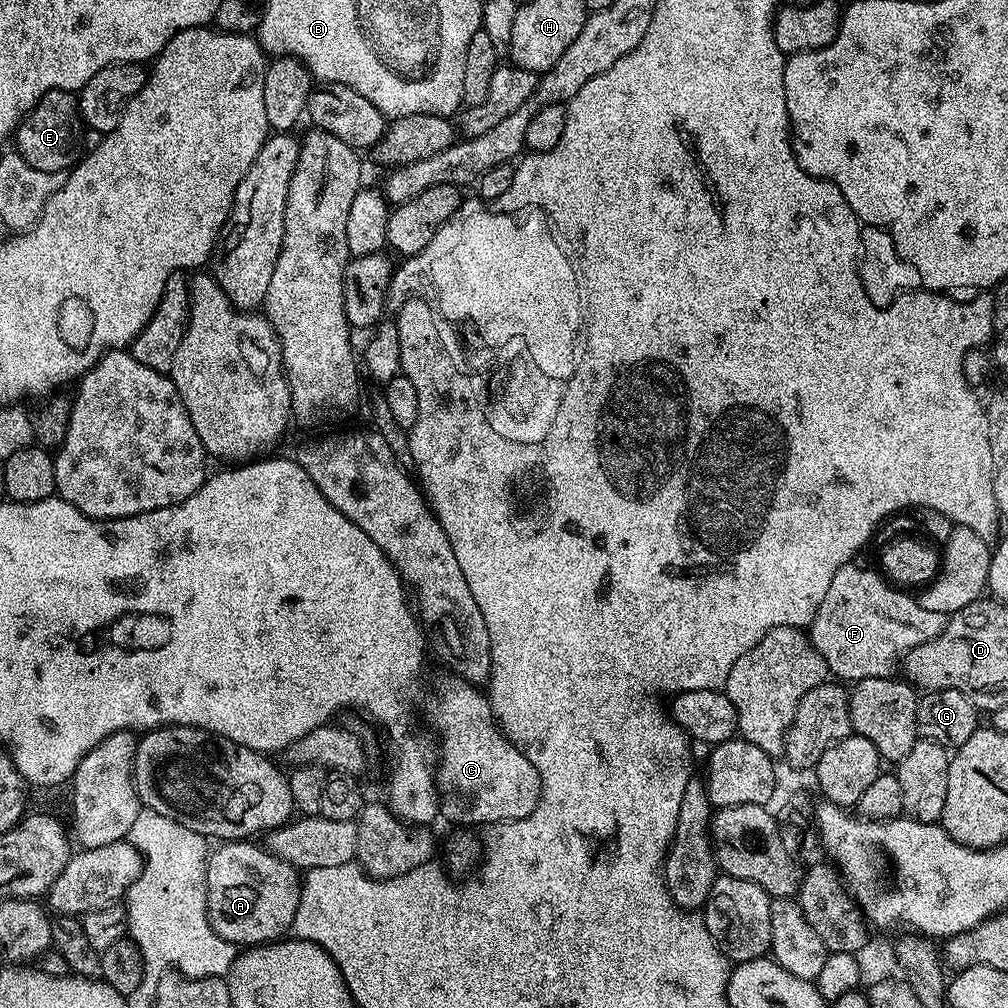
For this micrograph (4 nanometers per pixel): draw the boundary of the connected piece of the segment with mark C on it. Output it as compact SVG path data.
M456 678L453 681L436 700L436 728L441 736L441 740L438 740L438 787L442 816L453 820L456 826L503 824L505 820L527 816L530 809L536 808L540 801L538 770L534 770L530 758L526 758L526 754L514 747L500 731L496 718L492 715L492 703L488 701L487 695L477 685L466 680Z

